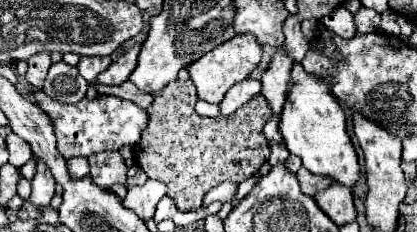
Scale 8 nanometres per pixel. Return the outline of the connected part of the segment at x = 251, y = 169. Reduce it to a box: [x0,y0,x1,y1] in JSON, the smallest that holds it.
[134,80,272,210]

